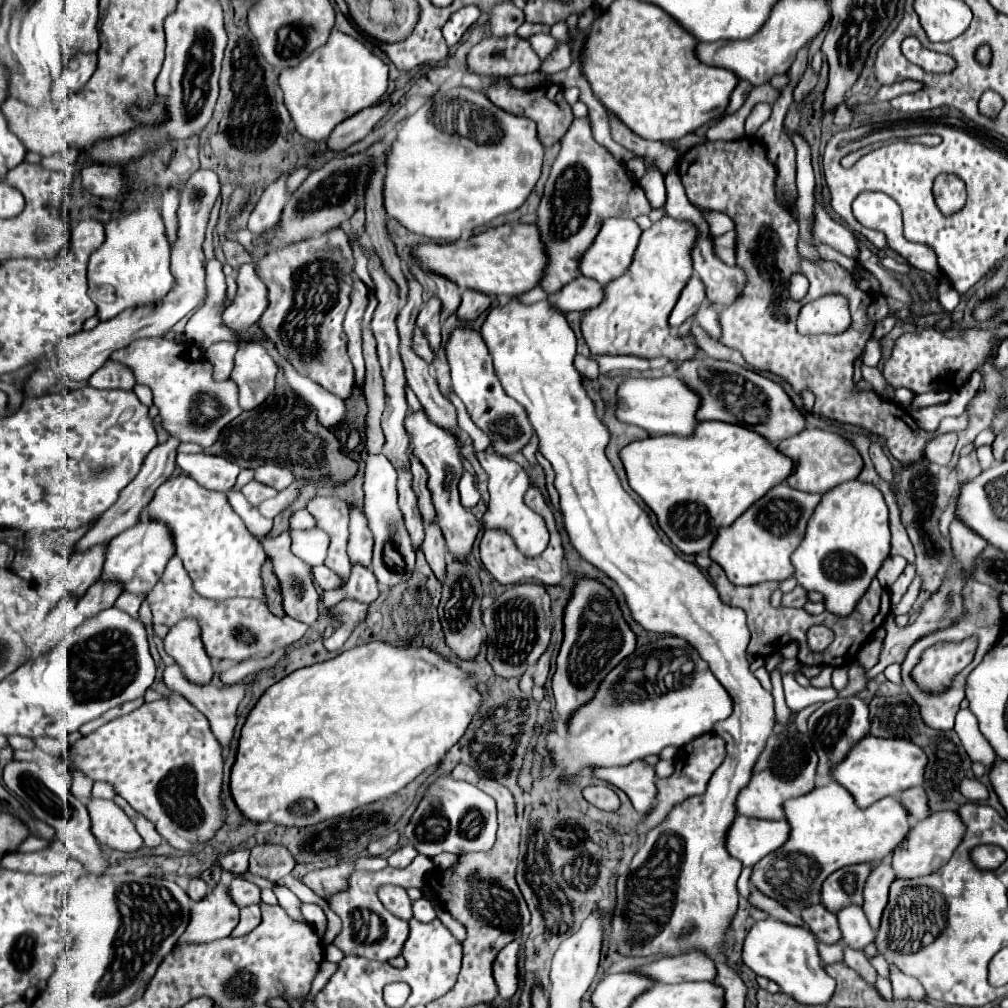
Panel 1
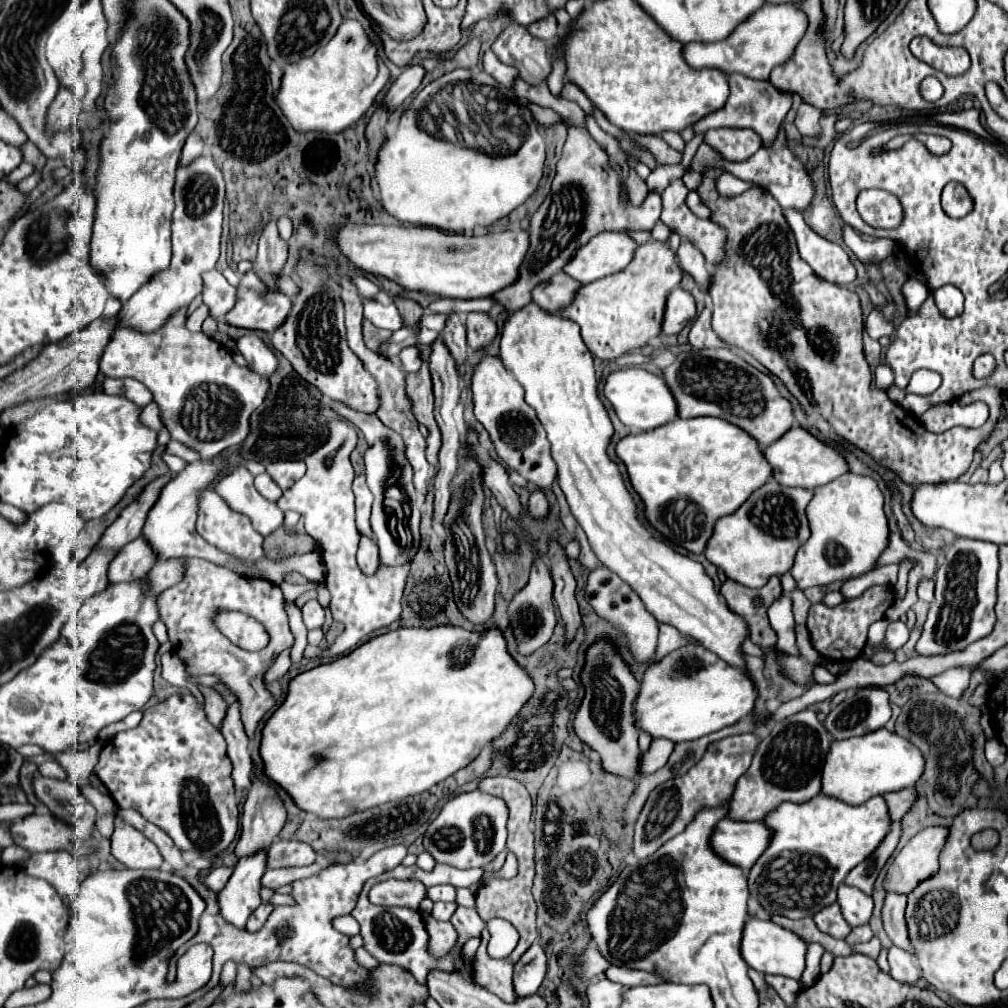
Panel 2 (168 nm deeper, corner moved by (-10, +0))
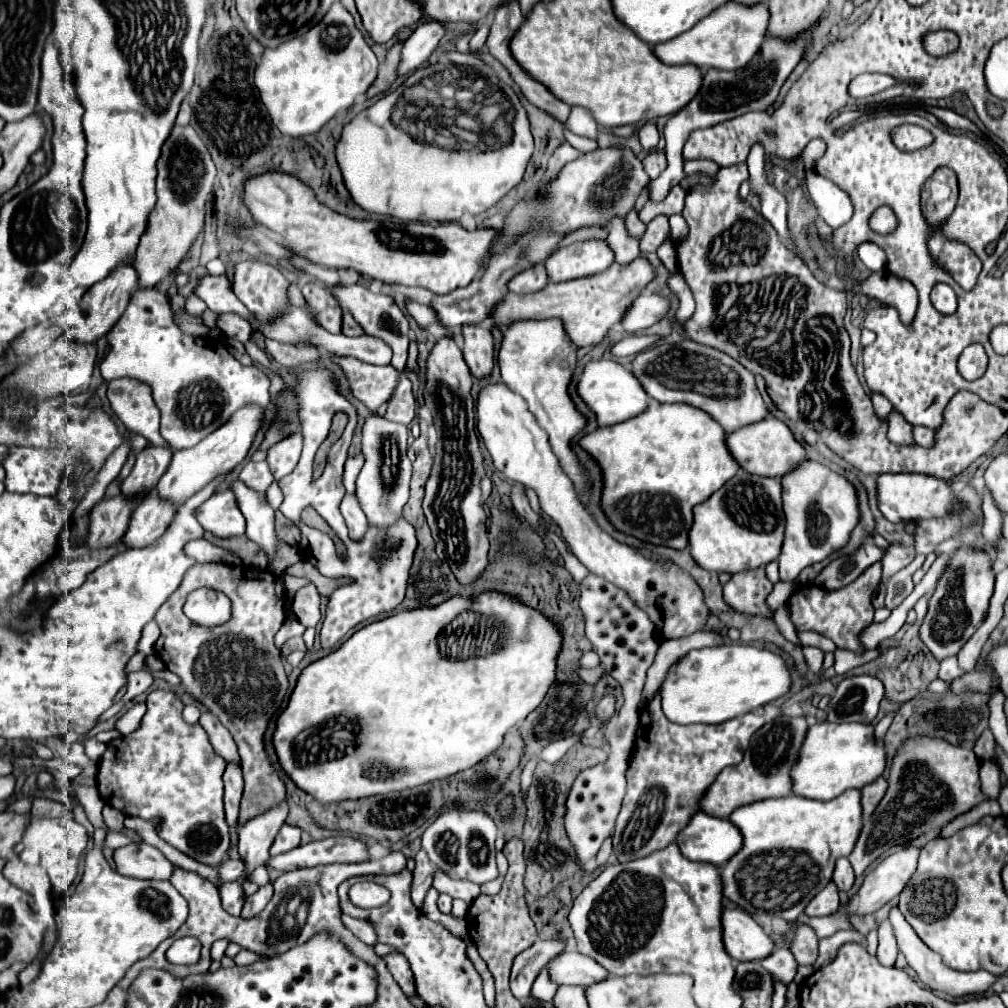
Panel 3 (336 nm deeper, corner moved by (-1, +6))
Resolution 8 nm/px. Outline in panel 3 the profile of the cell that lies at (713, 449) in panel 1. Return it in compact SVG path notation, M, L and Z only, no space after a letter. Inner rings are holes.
M649 400L647 410L639 416L607 428L597 428L595 432L585 434L579 440L579 446L597 460L603 472L603 494L599 504L611 526L641 542L675 550L687 546L687 534L693 524L693 506L707 500L741 468L725 446L725 430L719 428L711 416L687 404L659 404L657 400Z

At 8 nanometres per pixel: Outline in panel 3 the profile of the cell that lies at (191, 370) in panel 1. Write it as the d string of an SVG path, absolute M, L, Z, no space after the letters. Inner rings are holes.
M137 290L119 318L119 322L111 328L107 334L111 350L101 360L101 376L109 382L119 376L131 376L151 386L153 400L157 408L161 410L161 434L163 438L175 448L191 448L197 442L201 442L205 436L215 432L219 426L223 426L235 410L241 406L255 402L261 406L269 404L269 378L257 368L257 366L243 366L221 340L213 338L201 338L201 336L189 336L181 332L179 326L175 326L171 308L167 302L167 296L159 290Z

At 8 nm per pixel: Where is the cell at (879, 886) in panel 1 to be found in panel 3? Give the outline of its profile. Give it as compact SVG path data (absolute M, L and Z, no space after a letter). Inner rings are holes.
M899 908L891 910L889 920L891 920L893 928L895 928L895 938L897 938L899 950L905 954L909 966L917 972L919 980L921 980L929 990L937 990L937 992L943 992L943 994L949 994L949 996L959 998L959 996L969 996L969 994L977 994L977 992L983 994L983 992L991 990L991 986L995 984L997 978L995 978L991 972L987 972L987 970L979 970L979 972L959 972L959 970L947 968L947 966L943 964L943 960L941 960L933 950L929 950L929 948L921 942L921 938L919 938L919 936L915 934L915 930L907 924L907 920L905 920L903 914L899 912Z

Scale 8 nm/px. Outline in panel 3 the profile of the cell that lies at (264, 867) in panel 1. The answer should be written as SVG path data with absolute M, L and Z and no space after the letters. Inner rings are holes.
M283 824L283 828L279 830L279 834L275 836L275 842L271 846L271 856L289 852L291 848L297 848L301 842L301 828L291 826L291 824Z

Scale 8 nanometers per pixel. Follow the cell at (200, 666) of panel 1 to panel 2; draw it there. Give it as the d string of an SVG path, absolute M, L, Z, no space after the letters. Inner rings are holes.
M198 684L198 690L202 692L204 696L204 710L206 710L206 716L208 720L214 724L214 726L220 726L224 714L226 714L226 700L222 698L220 692L216 692L212 686L202 686Z

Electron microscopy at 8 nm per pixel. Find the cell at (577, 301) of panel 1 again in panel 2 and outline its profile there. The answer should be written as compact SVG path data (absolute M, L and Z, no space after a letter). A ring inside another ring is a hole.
M558 272L546 284L536 286L532 296L542 310L558 312L560 308L572 304L572 300L576 298L576 290L580 290L580 286L582 284L578 284L574 278L568 278L568 274Z

